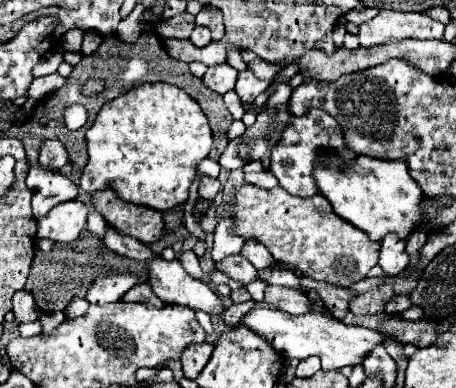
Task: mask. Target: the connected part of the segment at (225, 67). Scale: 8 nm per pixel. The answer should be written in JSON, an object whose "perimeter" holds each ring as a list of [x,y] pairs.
{"perimeter":[[[222,63],[222,65],[216,65],[216,67],[208,67],[208,71],[202,77],[202,81],[204,81],[204,85],[208,89],[224,95],[224,93],[228,93],[228,91],[234,89],[236,77],[238,77],[238,71],[232,65]]]}

